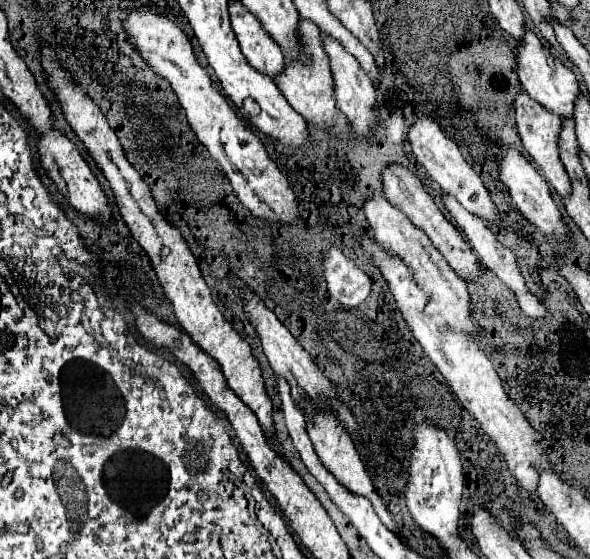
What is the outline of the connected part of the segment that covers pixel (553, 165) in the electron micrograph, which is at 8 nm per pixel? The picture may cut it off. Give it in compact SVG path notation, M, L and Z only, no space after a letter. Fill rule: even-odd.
M521 91L515 101L515 121L517 121L517 131L519 137L523 141L523 147L527 149L529 157L539 165L543 177L549 181L549 185L559 193L559 195L569 195L571 193L571 181L567 177L567 171L563 169L563 163L559 159L559 151L557 151L557 135L559 135L559 117L555 117L555 113L551 113L549 109L543 109L543 105L535 103L527 91Z

